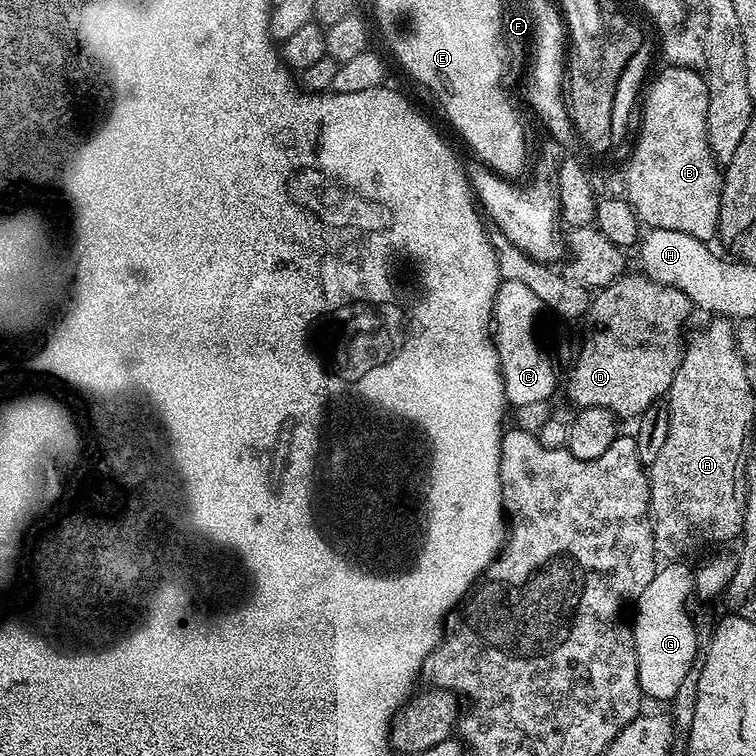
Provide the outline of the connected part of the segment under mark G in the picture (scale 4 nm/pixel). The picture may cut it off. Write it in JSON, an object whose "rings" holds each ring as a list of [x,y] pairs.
{"rings":[[[668,562],[657,567],[650,586],[634,601],[636,617],[630,620],[630,627],[638,662],[638,682],[647,699],[649,696],[652,700],[671,702],[695,658],[698,628],[692,625],[692,616],[688,613],[688,590],[690,594],[694,572],[686,565]]]}

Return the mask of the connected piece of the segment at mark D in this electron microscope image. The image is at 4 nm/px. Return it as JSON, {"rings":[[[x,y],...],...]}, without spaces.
{"rings":[[[643,274],[621,275],[613,284],[599,289],[588,305],[588,333],[579,345],[576,359],[571,361],[572,373],[568,376],[568,396],[577,409],[605,408],[621,421],[640,417],[652,404],[667,397],[668,387],[684,357],[686,332],[684,323],[694,312],[694,305],[682,290],[660,284]]]}

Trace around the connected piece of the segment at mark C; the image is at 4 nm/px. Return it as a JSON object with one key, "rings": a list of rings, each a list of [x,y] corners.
{"rings":[[[501,281],[493,304],[493,344],[499,354],[505,401],[513,407],[549,401],[556,388],[554,364],[551,358],[540,350],[540,342],[536,336],[540,314],[543,312],[541,299],[535,297],[535,293],[522,282]]]}

